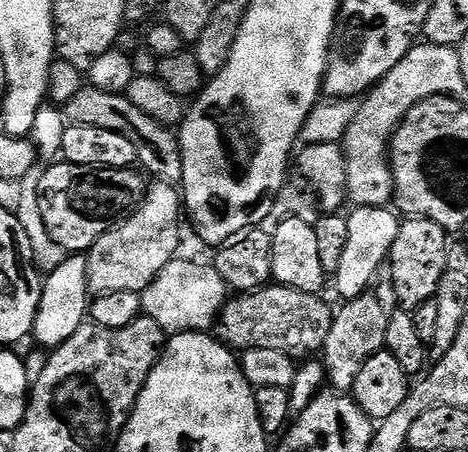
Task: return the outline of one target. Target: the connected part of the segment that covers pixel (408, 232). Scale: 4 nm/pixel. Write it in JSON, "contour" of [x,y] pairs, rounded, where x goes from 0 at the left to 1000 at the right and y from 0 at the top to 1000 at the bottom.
{"contour":[[[880,480],[853,496],[846,538],[838,538],[829,571],[829,602],[838,608],[846,662],[861,686],[893,688],[900,675],[917,677],[934,659],[940,608],[949,608],[966,540],[964,527],[953,524],[959,524],[957,509],[940,502],[940,493],[923,493],[904,480]]]}

